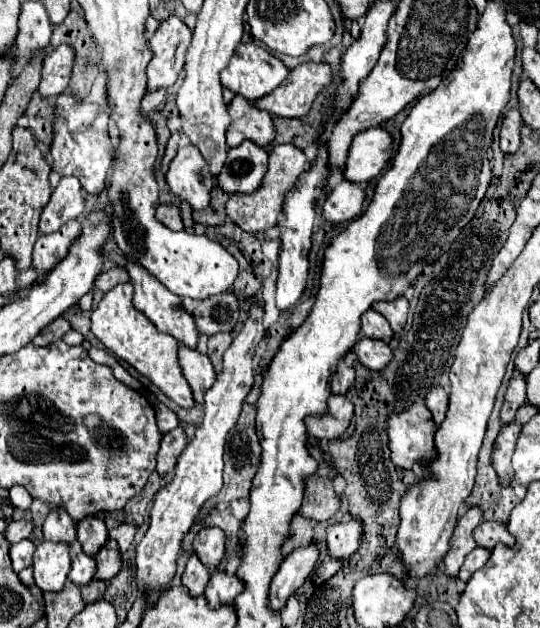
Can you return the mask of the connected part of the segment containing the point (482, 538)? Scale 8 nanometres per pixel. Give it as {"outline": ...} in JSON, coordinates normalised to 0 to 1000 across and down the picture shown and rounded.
{"outline":[[[891,831],[880,844],[876,844],[876,857],[883,863],[883,869],[894,869],[902,876],[913,876],[917,866],[935,866],[935,869],[950,869],[954,857],[939,847],[931,831]]]}

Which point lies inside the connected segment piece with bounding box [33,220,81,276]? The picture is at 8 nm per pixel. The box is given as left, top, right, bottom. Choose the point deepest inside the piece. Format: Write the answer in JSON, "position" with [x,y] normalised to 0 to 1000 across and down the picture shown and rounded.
{"position":[91,396]}

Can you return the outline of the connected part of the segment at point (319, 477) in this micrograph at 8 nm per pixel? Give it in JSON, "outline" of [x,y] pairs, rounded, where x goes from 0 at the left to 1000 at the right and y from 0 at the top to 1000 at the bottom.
{"outline":[[[583,697],[569,701],[569,717],[587,732],[591,745],[580,758],[565,764],[565,790],[550,818],[587,828],[587,831],[609,828],[628,812],[628,790],[617,783],[613,764],[606,758],[613,748],[613,739],[602,736],[598,720],[591,717],[591,704]]]}

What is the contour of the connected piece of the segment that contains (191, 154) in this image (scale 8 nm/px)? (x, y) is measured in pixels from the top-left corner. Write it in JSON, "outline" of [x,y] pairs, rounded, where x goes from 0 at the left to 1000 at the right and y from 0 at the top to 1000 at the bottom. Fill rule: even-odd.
{"outline":[[[331,232],[324,252],[313,261],[306,287],[317,306],[335,312],[361,334],[387,328],[387,306],[398,296],[398,287],[391,283],[383,258],[376,258],[376,248],[369,248],[361,232]]]}

